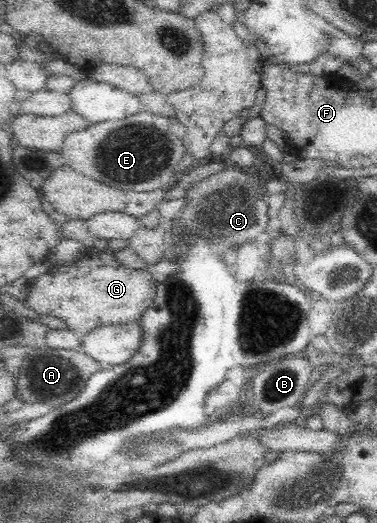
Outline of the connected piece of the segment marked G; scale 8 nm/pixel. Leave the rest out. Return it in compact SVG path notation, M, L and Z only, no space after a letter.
M85 251L85 256L83 256L83 258L81 258L77 264L63 264L63 266L59 266L59 268L51 266L48 272L35 279L33 287L29 290L25 300L23 300L23 304L25 304L26 308L34 311L37 316L55 316L55 318L61 318L63 322L67 323L69 329L77 332L79 335L87 334L99 326L125 324L130 323L131 321L138 321L139 316L145 312L145 308L147 308L149 305L151 305L151 302L153 302L157 283L151 277L151 274L143 271L143 269L125 268L125 266L121 265L117 259L115 259L114 253L115 251L113 253L111 253L111 251Z

